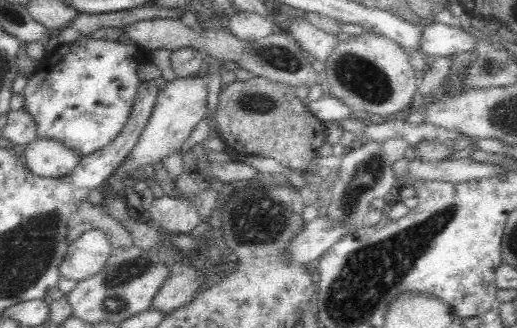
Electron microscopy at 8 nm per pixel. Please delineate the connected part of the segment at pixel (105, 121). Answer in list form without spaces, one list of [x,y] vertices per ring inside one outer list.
[[[82,37],[72,41],[68,54],[62,56],[60,62],[52,64],[46,70],[44,80],[34,86],[25,86],[23,95],[26,103],[23,107],[36,122],[37,138],[50,138],[64,142],[70,149],[82,153],[82,156],[96,152],[103,146],[109,145],[122,132],[126,122],[130,119],[138,86],[142,84],[136,72],[138,66],[149,63],[151,55],[133,42],[114,42],[114,40],[95,40]]]

